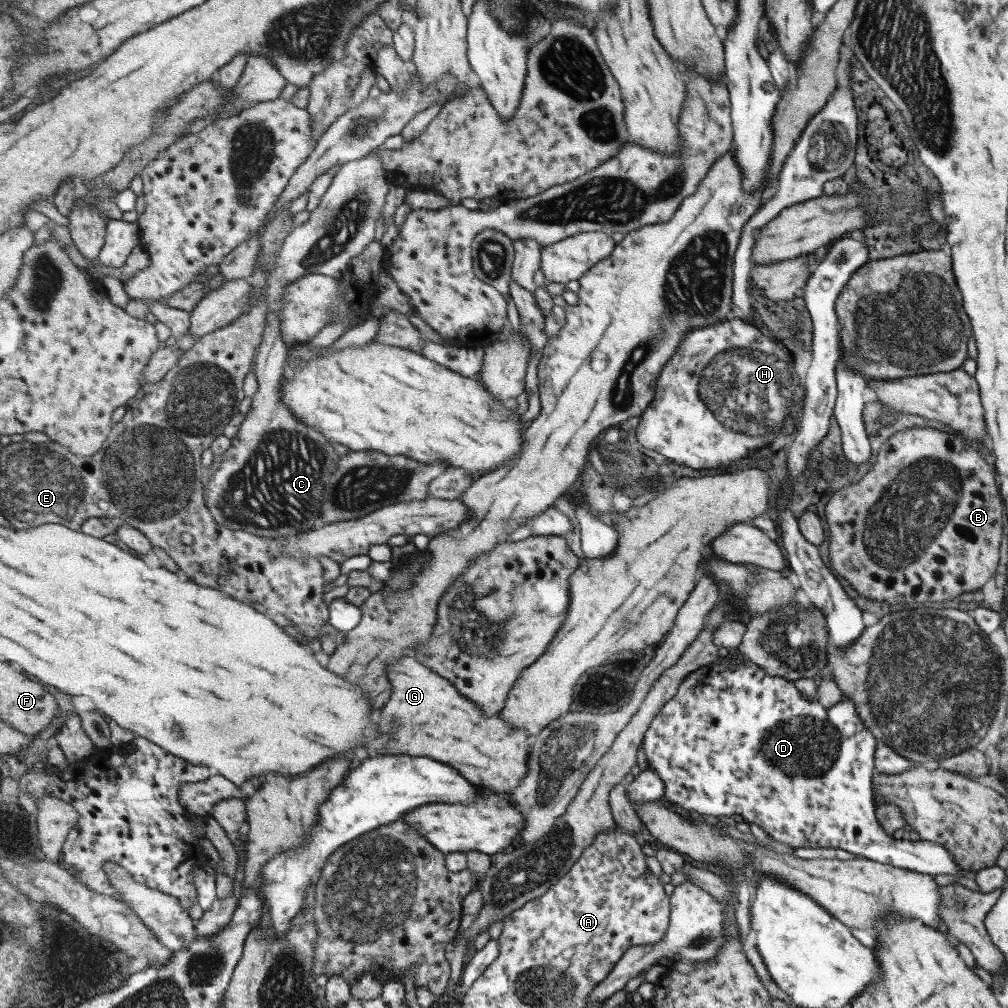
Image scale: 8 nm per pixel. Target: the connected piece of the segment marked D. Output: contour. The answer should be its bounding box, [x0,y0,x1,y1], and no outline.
[640,657,962,876]

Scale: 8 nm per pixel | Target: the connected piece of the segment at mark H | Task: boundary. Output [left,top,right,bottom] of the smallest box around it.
[634,317,805,470]

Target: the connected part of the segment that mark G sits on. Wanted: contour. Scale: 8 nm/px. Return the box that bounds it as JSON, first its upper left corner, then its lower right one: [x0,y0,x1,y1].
[379,654,533,793]

